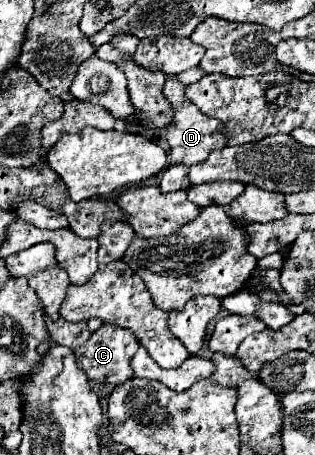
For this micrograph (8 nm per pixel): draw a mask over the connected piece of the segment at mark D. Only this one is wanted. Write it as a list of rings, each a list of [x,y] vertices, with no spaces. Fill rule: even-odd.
[[[168,76],[166,84],[162,88],[166,100],[172,106],[172,122],[164,128],[158,128],[160,138],[166,140],[168,146],[170,146],[170,164],[164,168],[162,180],[160,180],[160,190],[162,192],[188,190],[190,182],[186,182],[186,166],[202,162],[212,150],[226,146],[226,138],[224,138],[224,132],[222,132],[222,122],[216,120],[216,118],[206,116],[204,112],[198,110],[198,106],[188,102],[186,96],[184,96],[184,88],[186,86],[180,84],[174,76]]]

